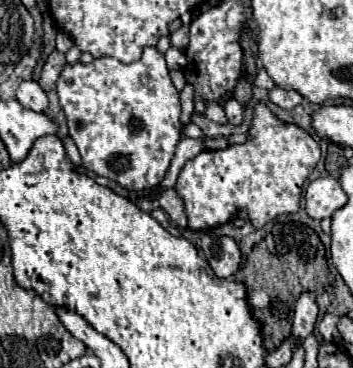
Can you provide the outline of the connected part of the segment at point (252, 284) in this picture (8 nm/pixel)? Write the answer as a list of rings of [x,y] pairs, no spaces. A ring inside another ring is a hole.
[[[275,223],[273,231],[253,247],[247,263],[237,271],[235,281],[241,281],[247,287],[249,297],[261,297],[259,301],[251,303],[251,313],[261,325],[263,347],[273,351],[291,335],[293,305],[297,297],[305,291],[321,291],[332,286],[335,277],[328,268],[325,247],[313,229],[297,223]]]

